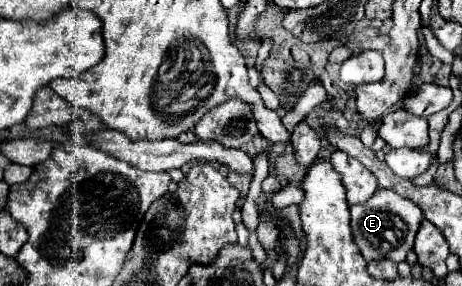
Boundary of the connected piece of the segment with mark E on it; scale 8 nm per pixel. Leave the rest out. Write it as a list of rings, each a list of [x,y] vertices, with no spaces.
[[[378,189],[376,195],[372,195],[366,203],[350,207],[350,217],[354,243],[362,251],[362,257],[366,261],[390,259],[394,263],[406,259],[408,251],[414,247],[414,237],[424,219],[422,211],[410,199],[400,197],[398,193],[388,189]]]

